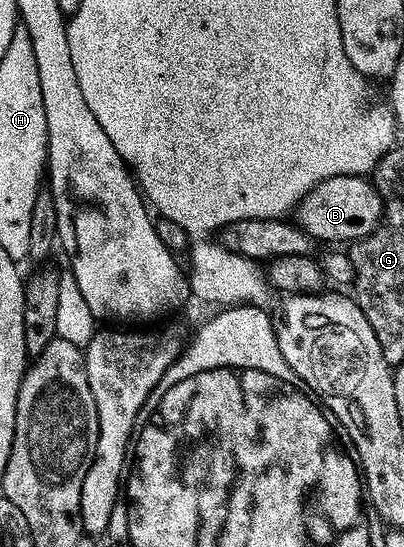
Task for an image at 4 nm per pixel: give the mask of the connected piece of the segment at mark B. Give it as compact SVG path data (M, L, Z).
M340 174L323 180L307 192L295 207L296 225L318 243L353 244L367 237L381 222L382 202L379 192L368 177Z

